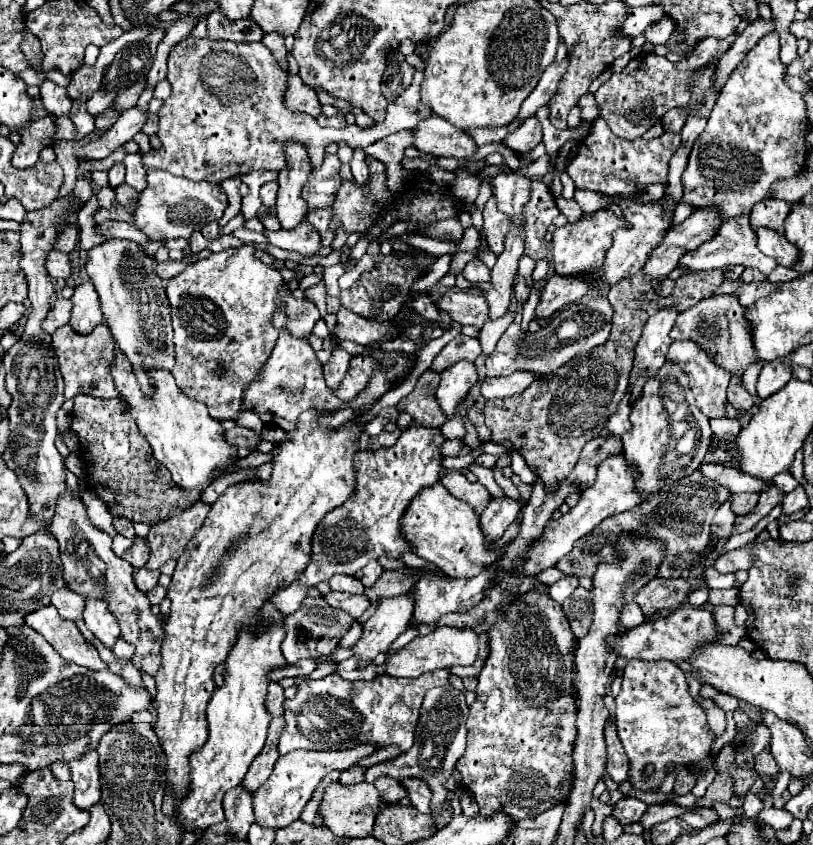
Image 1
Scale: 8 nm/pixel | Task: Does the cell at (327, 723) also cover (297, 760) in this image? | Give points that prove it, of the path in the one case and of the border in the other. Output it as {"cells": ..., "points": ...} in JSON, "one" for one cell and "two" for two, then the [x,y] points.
{"cells":"two","points":[[279,756],[287,755],[295,750],[333,751],[352,749],[353,746],[367,740],[383,745],[383,747]]}

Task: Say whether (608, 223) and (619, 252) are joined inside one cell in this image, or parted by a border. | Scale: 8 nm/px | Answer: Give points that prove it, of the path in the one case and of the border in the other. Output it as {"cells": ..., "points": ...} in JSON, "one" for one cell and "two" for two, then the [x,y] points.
{"cells":"two","points":[[593,288],[603,278],[605,254],[612,246],[612,233],[615,233],[618,229],[629,227],[628,222],[625,220]]}

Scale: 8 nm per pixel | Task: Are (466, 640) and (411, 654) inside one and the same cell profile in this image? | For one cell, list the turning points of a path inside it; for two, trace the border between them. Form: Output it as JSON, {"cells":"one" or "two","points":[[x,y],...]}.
{"cells":"one","points":[[438,643]]}

